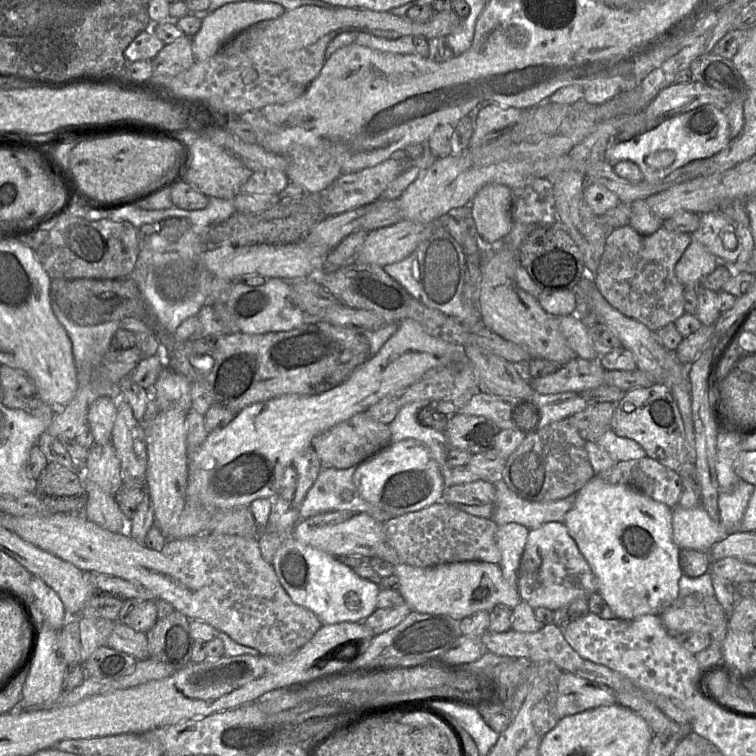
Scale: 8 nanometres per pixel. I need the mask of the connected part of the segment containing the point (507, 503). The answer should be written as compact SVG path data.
M501 480L495 483L494 505L458 506L465 512L493 520L497 525L518 523L529 530L539 528L548 522L564 523L566 514L572 509L576 494L550 502L529 502L519 498Z

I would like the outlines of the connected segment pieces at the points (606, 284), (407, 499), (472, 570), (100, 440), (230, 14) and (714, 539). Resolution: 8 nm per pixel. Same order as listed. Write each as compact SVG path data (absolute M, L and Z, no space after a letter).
M629 225L616 228L607 237L605 251L595 276L596 285L611 306L657 332L669 323L674 323L686 312L683 301L684 286L675 275L675 266L691 242L690 234L664 227L647 236L639 234Z
M413 439L391 443L355 468L353 482L361 496L390 518L427 508L442 502L446 485L438 463L427 448Z
M466 561L419 568L408 564L397 565L394 575L399 579L399 593L411 611L424 614L447 615L458 621L478 612L490 612L496 605L503 604L514 609L521 601L518 586L511 585L502 574L500 566L482 561Z
M98 396L94 399L87 413L87 427L95 443L103 445L111 442L116 416L116 400L107 396Z
M240 1L217 8L202 19L200 30L193 36L193 55L195 61L203 61L212 57L239 32L256 23L275 19L281 16L284 11L285 9L279 4L261 1Z
M698 505L693 508L682 508L680 506L672 508L672 533L673 540L680 550L690 549L707 552L712 545L726 539L726 537L733 532L726 531L720 523L719 511L718 520L714 520Z

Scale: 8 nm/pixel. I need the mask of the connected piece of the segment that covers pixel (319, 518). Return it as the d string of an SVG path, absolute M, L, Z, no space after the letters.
M327 511L301 520L294 529L294 537L306 545L336 557L348 555L372 557L379 551L380 545L386 542L383 524L384 522L363 512Z

